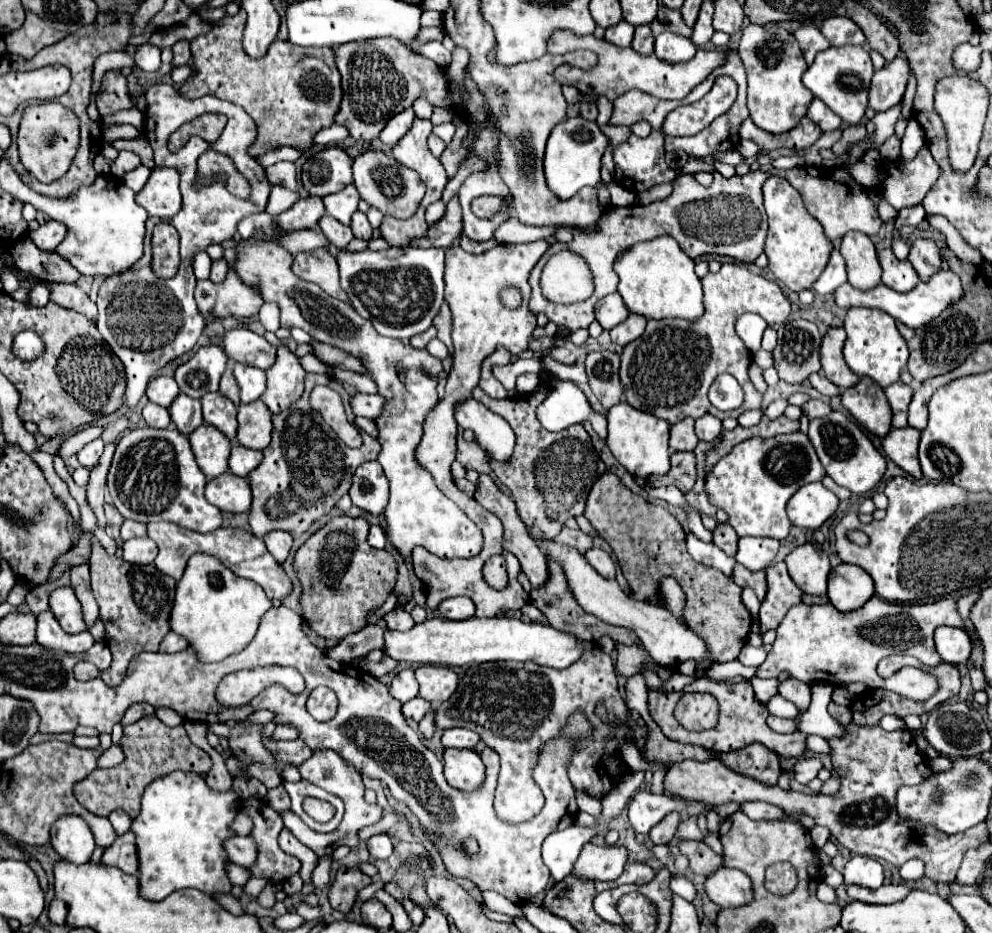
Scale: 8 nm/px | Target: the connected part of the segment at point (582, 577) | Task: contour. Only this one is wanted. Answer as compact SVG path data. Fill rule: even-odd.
M553 540L543 542L541 546L547 554L551 554L553 558L559 558L559 562L563 562L567 584L569 584L575 600L579 602L579 606L585 612L597 616L599 620L603 620L607 624L625 626L625 628L631 628L633 632L637 632L637 638L643 642L643 648L647 650L647 654L661 666L679 666L685 660L695 660L697 664L703 664L703 668L711 668L717 662L711 656L703 638L699 638L699 634L695 634L683 620L675 618L669 610L663 610L661 606L653 606L649 602L637 602L631 596L623 594L623 590L619 588L619 584L615 580L607 580L607 578L599 576L589 566L585 556L579 554L575 548L557 544Z

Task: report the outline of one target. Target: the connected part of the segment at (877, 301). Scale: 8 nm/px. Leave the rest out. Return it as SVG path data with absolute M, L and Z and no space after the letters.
M941 270L939 274L935 274L935 278L931 278L931 282L923 284L919 282L911 292L895 292L883 284L875 286L873 290L857 290L851 288L849 284L843 284L837 292L835 292L835 300L839 308L853 308L853 306L865 306L865 308L879 308L883 312L887 312L889 316L893 316L897 322L903 322L909 328L917 328L917 326L925 326L927 322L939 318L945 310L949 310L953 304L957 304L963 298L963 286L961 280L955 272L951 270Z

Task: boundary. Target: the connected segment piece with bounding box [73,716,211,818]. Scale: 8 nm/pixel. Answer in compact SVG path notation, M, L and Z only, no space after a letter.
M143 716L131 726L125 726L123 738L121 738L121 750L125 754L125 760L119 766L113 768L97 768L87 778L77 782L73 786L75 798L93 814L105 816L111 814L111 810L125 810L131 818L139 814L141 796L143 790L155 780L161 778L173 770L189 770L195 774L205 776L211 768L211 758L207 752L197 748L189 738L183 726L169 728L165 726L157 716Z

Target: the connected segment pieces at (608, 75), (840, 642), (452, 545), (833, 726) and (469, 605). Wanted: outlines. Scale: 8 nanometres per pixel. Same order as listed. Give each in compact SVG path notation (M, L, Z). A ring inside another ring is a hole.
M563 30L555 32L551 36L547 52L565 54L565 52L573 52L573 50L595 52L597 54L597 64L589 70L579 70L579 68L573 68L573 66L559 66L555 70L555 78L561 84L575 86L581 94L595 94L595 96L605 94L611 102L619 94L625 94L633 88L643 90L643 92L647 92L651 96L657 96L657 98L663 98L663 100L681 100L681 98L687 96L687 92L693 90L693 86L701 84L711 74L711 70L715 70L717 66L723 66L731 52L737 52L737 50L697 50L697 54L691 60L679 62L679 64L669 64L665 60L659 60L655 54L643 56L643 54L635 52L633 48L619 48L615 44L609 44L607 40L597 40L595 36L575 38L575 34L567 34Z
M873 596L863 608L853 610L853 612L839 612L833 604L821 604L821 606L807 606L799 604L793 606L783 622L777 628L777 638L773 642L773 648L767 654L767 660L759 666L759 678L777 678L779 672L787 670L793 678L813 684L813 682L827 682L827 684L851 684L851 682L863 682L869 688L879 688L881 678L877 674L877 664L881 658L893 656L893 654L909 654L915 656L921 664L935 668L939 666L939 654L933 646L933 632L937 626L953 626L966 630L957 606L955 598L939 598L937 602L931 604L921 604L921 606L905 606L905 604L893 604L887 600L881 600Z
M241 240L233 262L237 276L245 284L259 290L263 300L275 302L279 306L283 328L303 328L319 342L359 356L359 360L369 368L379 394L387 398L387 410L383 410L375 422L379 426L379 442L383 448L377 460L381 462L391 488L389 504L385 508L389 542L403 556L409 556L415 546L423 546L443 560L477 556L483 548L481 530L455 502L441 494L433 476L415 460L415 448L423 436L423 422L439 402L435 390L437 382L427 378L423 372L439 374L441 360L431 356L427 350L415 350L413 346L405 346L401 340L377 334L371 322L361 318L353 306L325 294L317 284L297 278L291 270L291 264L293 256L287 254L287 250L281 250L281 246L275 246L275 242L261 240ZM403 368L407 368L407 374L401 374Z
M813 684L811 692L813 692L811 706L805 714L801 714L797 730L803 732L803 734L817 734L817 736L823 736L823 738L833 738L833 736L839 738L839 734L843 734L843 724L837 722L827 712L827 704L831 702L829 696L833 692L833 686Z
M467 596L447 598L447 600L441 602L439 612L441 612L445 618L451 618L451 620L463 620L463 618L475 616L475 604L473 604L473 600L467 598Z

